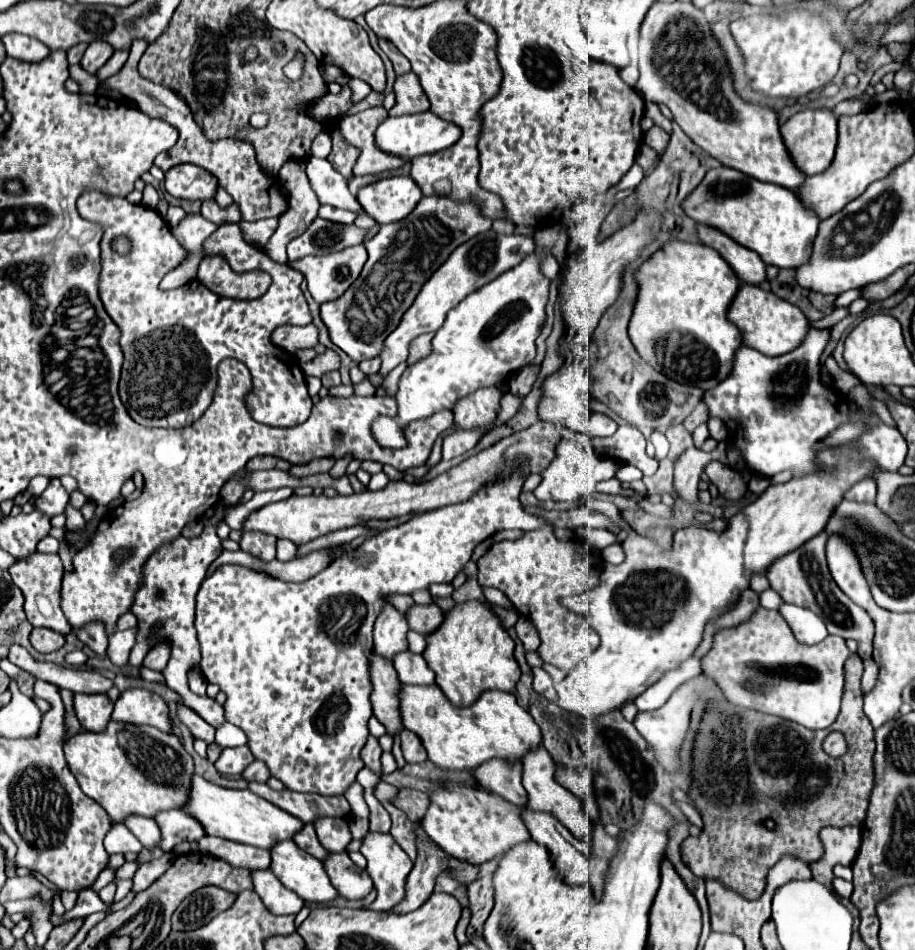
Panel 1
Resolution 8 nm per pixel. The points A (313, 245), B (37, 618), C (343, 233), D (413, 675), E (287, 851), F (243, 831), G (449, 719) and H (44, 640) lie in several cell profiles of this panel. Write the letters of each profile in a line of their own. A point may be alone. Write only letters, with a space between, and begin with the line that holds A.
A C
B
D
E
F
G
H

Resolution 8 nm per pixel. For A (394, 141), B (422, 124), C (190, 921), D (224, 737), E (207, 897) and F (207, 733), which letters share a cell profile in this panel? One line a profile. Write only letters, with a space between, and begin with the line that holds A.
A B
C E
D
F

